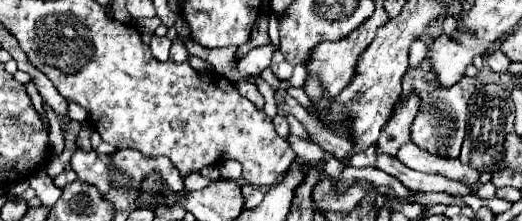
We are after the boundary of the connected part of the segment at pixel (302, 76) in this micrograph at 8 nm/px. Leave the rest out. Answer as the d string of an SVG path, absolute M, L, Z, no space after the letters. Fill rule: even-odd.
M303 61L294 67L293 74L288 80L281 81L278 89L287 90L289 87L303 87L307 78L307 61Z

